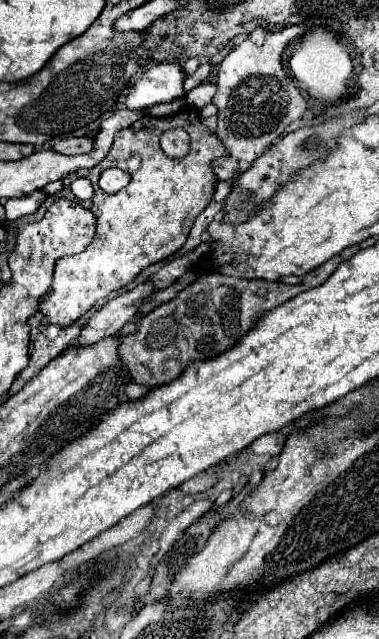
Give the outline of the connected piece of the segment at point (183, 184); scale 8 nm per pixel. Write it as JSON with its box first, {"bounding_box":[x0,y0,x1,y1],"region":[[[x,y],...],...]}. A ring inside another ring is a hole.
{"bounding_box":[40,106,226,328],"region":[[[186,106],[180,114],[168,118],[144,116],[130,128],[118,132],[102,164],[90,170],[76,170],[76,178],[84,176],[94,186],[96,196],[84,206],[98,216],[98,228],[92,244],[82,254],[66,256],[56,262],[52,288],[40,306],[40,312],[48,324],[56,324],[60,328],[72,326],[98,300],[118,292],[130,284],[144,268],[166,260],[176,250],[180,250],[196,216],[210,204],[214,196],[216,176],[210,170],[210,162],[224,154],[226,150],[222,142],[206,126],[202,126],[198,110]],[[170,128],[184,128],[190,134],[192,150],[182,160],[168,158],[160,148],[160,134]],[[106,168],[126,170],[132,176],[130,184],[116,194],[102,192],[98,188],[98,178]]]}

